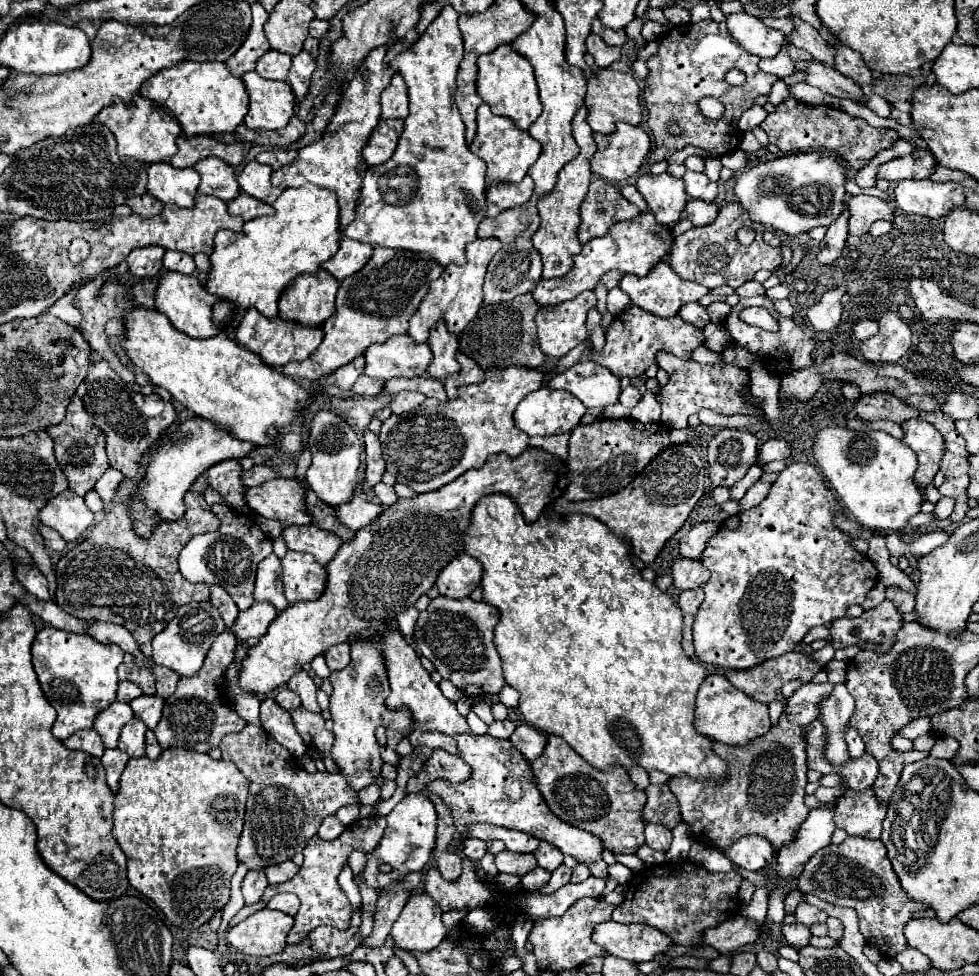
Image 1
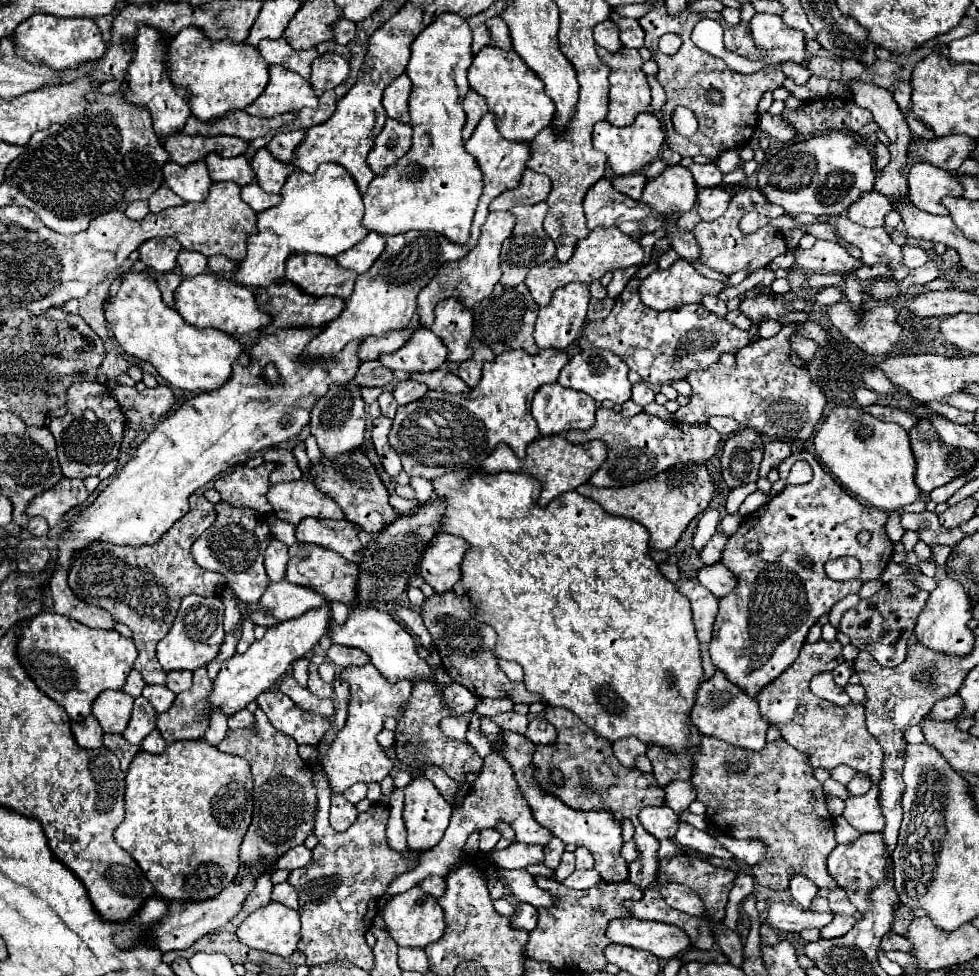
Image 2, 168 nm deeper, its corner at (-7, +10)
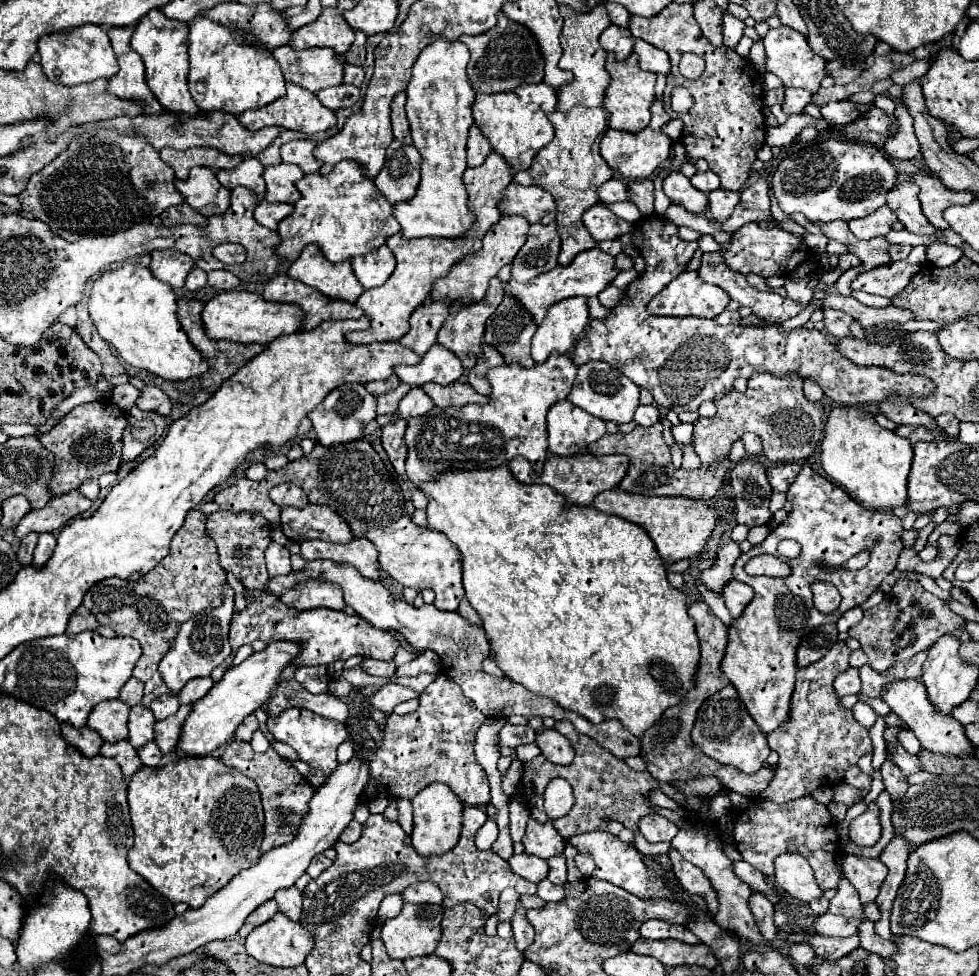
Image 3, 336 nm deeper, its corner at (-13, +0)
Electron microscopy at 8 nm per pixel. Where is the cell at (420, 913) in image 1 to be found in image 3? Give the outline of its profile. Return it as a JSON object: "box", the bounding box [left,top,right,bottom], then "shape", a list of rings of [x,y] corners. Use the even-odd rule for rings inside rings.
{"box":[381,903,443,959],"shape":[[[405,903],[401,913],[395,919],[389,919],[383,923],[381,939],[387,947],[389,957],[393,959],[409,959],[417,955],[431,955],[441,941],[441,919],[443,919],[443,907],[441,905],[413,905]]]}

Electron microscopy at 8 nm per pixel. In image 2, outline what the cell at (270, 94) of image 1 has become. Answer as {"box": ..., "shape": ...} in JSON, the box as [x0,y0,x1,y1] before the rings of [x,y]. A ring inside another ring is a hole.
{"box":[245,65,319,117],"shape":[[[271,65],[269,75],[269,85],[259,99],[245,107],[247,113],[257,117],[275,117],[281,113],[299,113],[303,107],[319,107],[319,97],[315,95],[311,83],[301,75],[295,75],[279,65]]]}

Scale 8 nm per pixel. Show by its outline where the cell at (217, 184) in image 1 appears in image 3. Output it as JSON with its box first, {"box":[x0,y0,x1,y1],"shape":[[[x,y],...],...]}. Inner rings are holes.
{"box":[217,157,265,197],"shape":[[[247,157],[243,159],[235,169],[221,169],[217,171],[217,179],[223,187],[233,189],[237,185],[233,183],[241,183],[243,187],[251,189],[253,193],[257,193],[259,197],[265,193],[265,181],[263,181],[263,165],[255,159],[255,157]]]}

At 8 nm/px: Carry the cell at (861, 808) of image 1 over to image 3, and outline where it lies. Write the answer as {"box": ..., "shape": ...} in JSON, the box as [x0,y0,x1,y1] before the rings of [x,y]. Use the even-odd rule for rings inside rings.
{"box":[849,801,881,847],"shape":[[[873,801],[869,803],[867,811],[863,815],[859,815],[857,819],[851,821],[849,825],[849,839],[855,845],[861,847],[869,847],[875,845],[881,837],[881,823],[879,823],[879,805]]]}

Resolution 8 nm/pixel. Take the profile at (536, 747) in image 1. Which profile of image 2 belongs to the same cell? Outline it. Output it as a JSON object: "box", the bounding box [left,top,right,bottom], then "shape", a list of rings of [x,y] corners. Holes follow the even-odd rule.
{"box":[525,715,557,745],"shape":[[[539,715],[539,717],[531,719],[525,737],[531,739],[535,745],[551,745],[557,739],[557,731],[545,717]]]}

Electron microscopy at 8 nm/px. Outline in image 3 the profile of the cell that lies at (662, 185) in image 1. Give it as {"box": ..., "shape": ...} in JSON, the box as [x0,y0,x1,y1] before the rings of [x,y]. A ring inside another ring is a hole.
{"box":[663,173,707,213],"shape":[[[671,173],[665,177],[663,191],[671,203],[685,207],[689,213],[703,213],[707,209],[707,195],[695,189],[683,173]]]}

